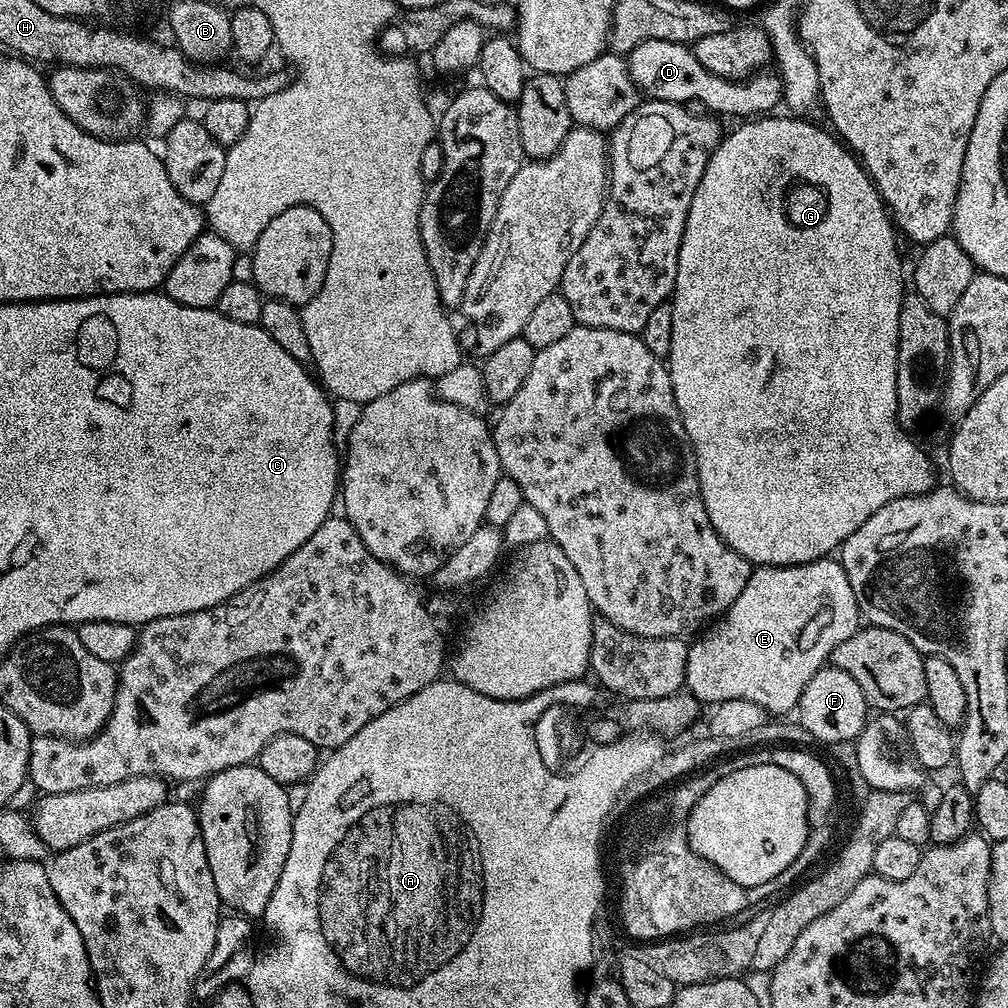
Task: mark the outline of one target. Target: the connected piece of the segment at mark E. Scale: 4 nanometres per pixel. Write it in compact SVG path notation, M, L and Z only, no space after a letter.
M839 559L811 560L809 564L795 564L794 566L753 567L750 578L742 589L742 594L738 594L738 598L734 598L734 602L724 611L723 616L719 617L711 626L705 627L691 641L688 661L686 662L686 678L684 679L687 691L691 692L704 706L715 706L727 700L745 700L762 706L765 712L769 714L788 712L791 708L793 711L799 705L800 695L806 686L806 682L810 682L810 678L814 678L816 671L829 663L832 651L840 646L842 642L846 642L846 638L850 638L855 632L859 632L861 627L860 607L854 598L854 590L850 588L850 578L846 578L846 570L841 566Z

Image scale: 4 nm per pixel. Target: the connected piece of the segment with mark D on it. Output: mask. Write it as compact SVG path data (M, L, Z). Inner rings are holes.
M647 40L627 53L626 59L630 78L645 97L656 102L683 105L692 102L688 100L697 100L701 109L720 118L759 118L771 113L775 109L772 107L776 103L779 105L784 95L783 82L775 71L761 70L745 81L727 80L718 74L710 74L710 70L698 62L695 51L687 44Z

